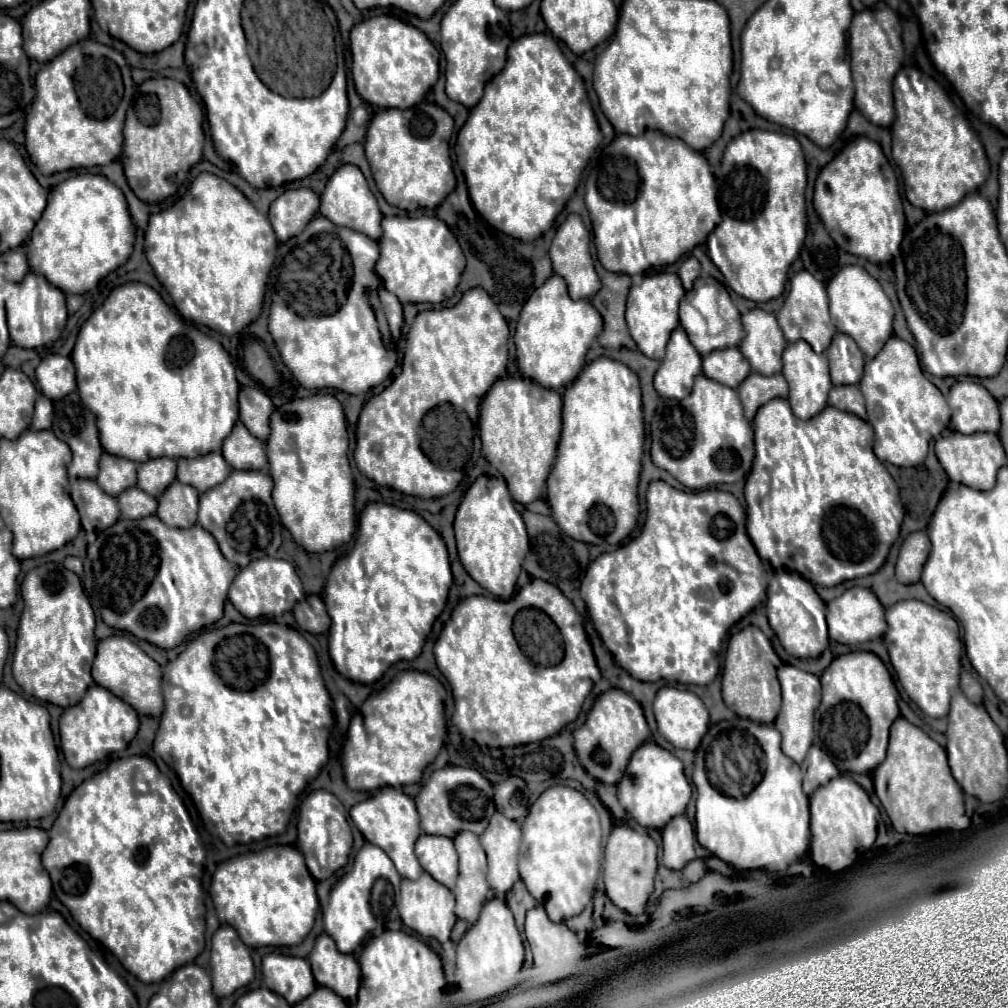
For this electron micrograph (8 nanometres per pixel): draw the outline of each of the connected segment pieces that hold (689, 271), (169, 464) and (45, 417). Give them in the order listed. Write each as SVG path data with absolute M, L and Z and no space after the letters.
M687 257L687 259L683 261L681 269L679 269L679 277L681 277L681 281L683 281L685 291L691 291L691 289L693 289L693 283L695 283L695 279L699 277L699 273L701 273L699 261L697 261L695 257Z
M159 457L159 459L149 459L147 463L139 463L137 487L153 497L159 497L175 481L175 469L177 461L169 457Z
M39 397L35 403L35 415L33 415L33 429L49 429L51 427L51 419L53 419L53 403L47 397Z

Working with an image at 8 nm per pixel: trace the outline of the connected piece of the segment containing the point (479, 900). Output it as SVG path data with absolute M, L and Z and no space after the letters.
M461 831L455 839L455 849L459 853L459 879L453 889L457 897L455 915L469 923L475 923L479 911L487 899L487 859L477 835L471 831Z

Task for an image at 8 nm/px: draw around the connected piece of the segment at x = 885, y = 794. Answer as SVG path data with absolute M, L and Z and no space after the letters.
M905 717L895 719L891 725L885 769L889 773L887 781L881 777L881 769L875 771L875 791L879 801L887 803L895 831L923 835L927 831L939 831L939 827L947 827L947 823L961 821L965 813L963 789L951 775L945 749Z

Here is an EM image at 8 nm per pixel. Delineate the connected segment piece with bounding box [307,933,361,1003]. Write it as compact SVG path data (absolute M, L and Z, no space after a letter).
M319 935L313 951L309 953L309 965L313 977L319 985L335 991L347 1001L355 1001L359 989L359 963L353 955L343 955L337 951L335 941L329 935Z

